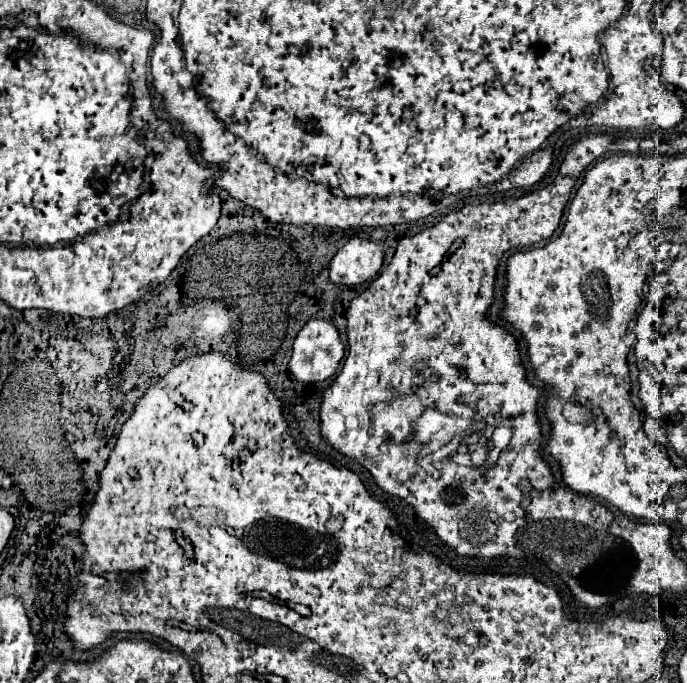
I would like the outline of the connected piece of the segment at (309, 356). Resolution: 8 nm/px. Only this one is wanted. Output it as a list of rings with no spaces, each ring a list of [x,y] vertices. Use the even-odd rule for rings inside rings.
[[[310,320],[294,340],[290,372],[300,382],[322,382],[336,374],[342,356],[338,328],[326,320]]]

